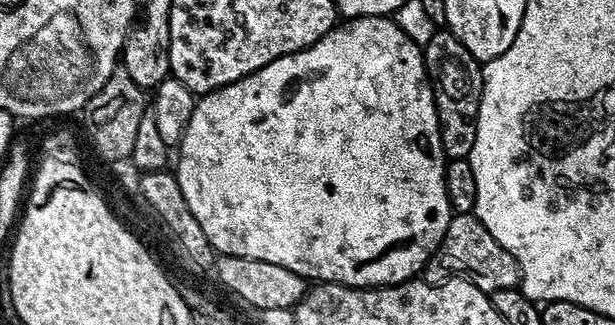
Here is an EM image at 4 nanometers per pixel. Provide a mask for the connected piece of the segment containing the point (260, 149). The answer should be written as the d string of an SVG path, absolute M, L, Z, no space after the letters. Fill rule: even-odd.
M355 16L346 19L334 26L327 34L323 34L323 38L319 38L319 42L315 42L298 52L275 58L275 62L267 62L267 66L263 66L227 86L217 88L213 92L204 93L198 99L195 110L191 114L191 122L187 122L187 130L183 134L179 145L180 152L181 157L178 160L176 157L175 160L175 175L179 182L179 190L183 190L183 198L187 198L187 206L191 206L191 214L195 214L199 226L203 226L203 234L207 234L207 242L211 242L214 253L222 256L255 258L263 262L275 262L275 266L284 266L287 270L302 276L307 282L342 284L348 288L386 288L389 284L402 284L405 280L414 279L424 269L425 263L431 258L431 254L435 254L439 242L443 242L443 234L447 234L447 226L451 219L447 186L445 185L447 157L439 134L437 103L433 97L433 85L429 83L429 73L425 66L425 54L422 45L411 42L411 38L407 38L407 34L398 26L396 19L389 16Z

